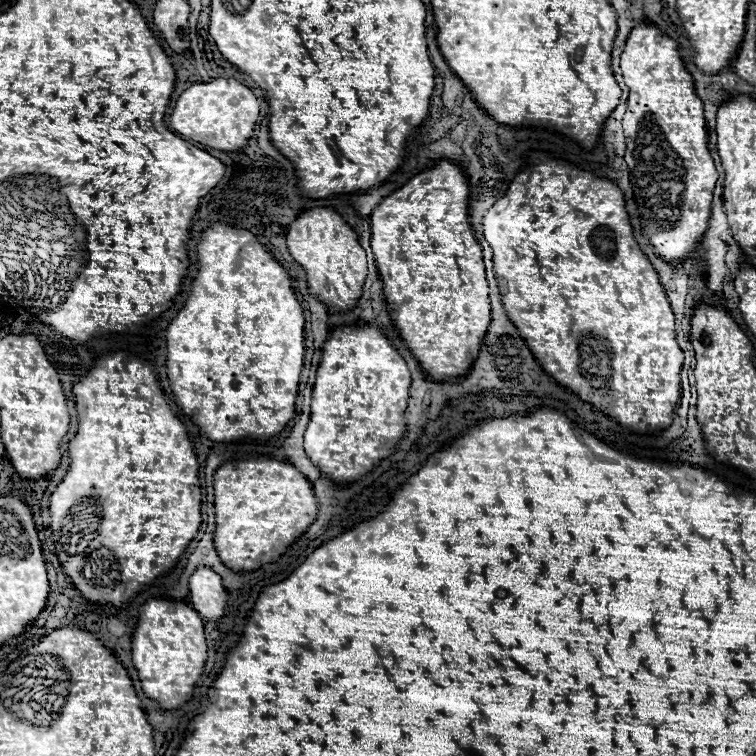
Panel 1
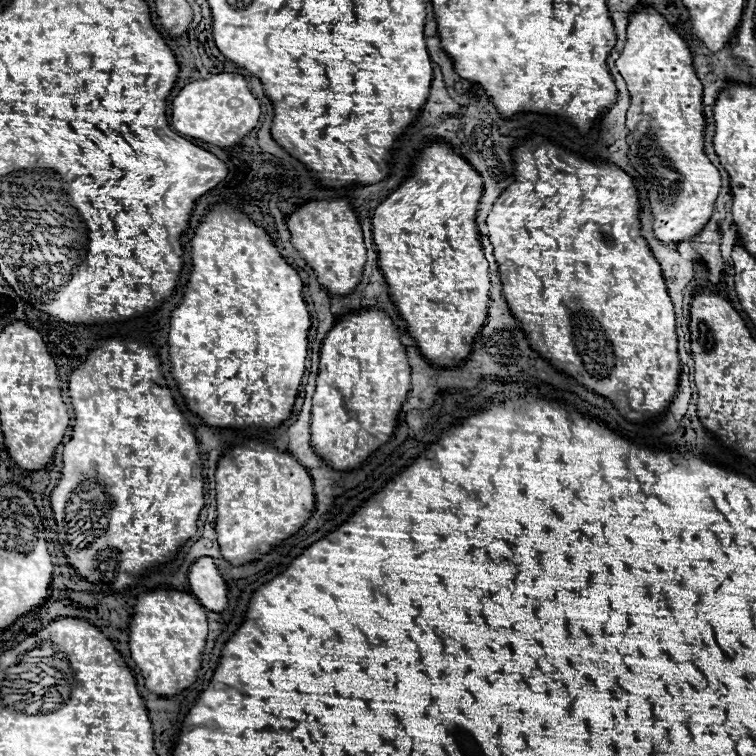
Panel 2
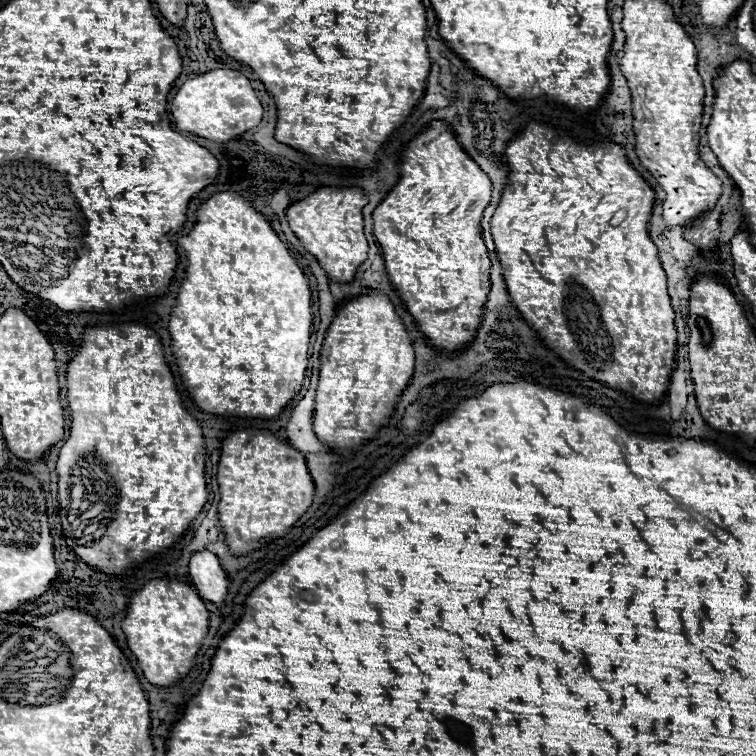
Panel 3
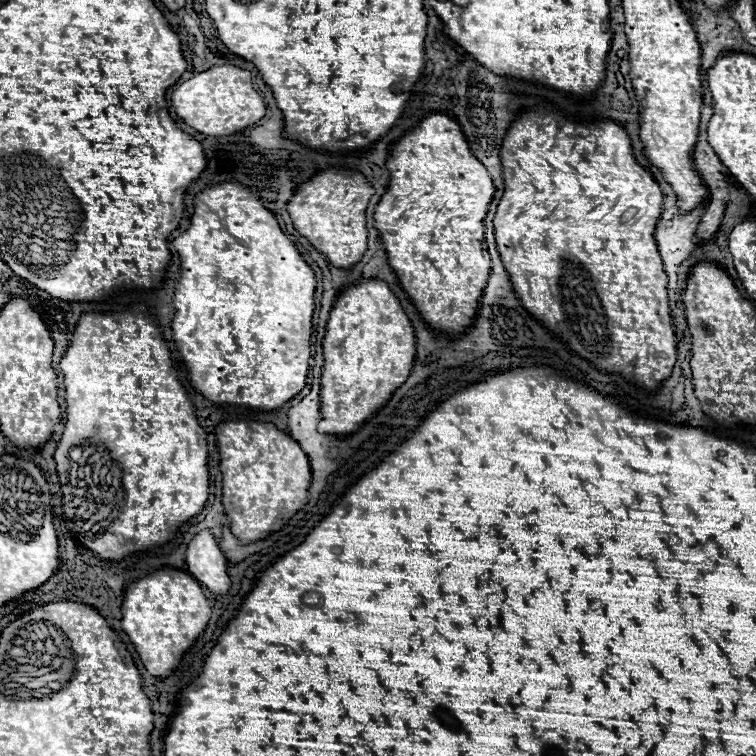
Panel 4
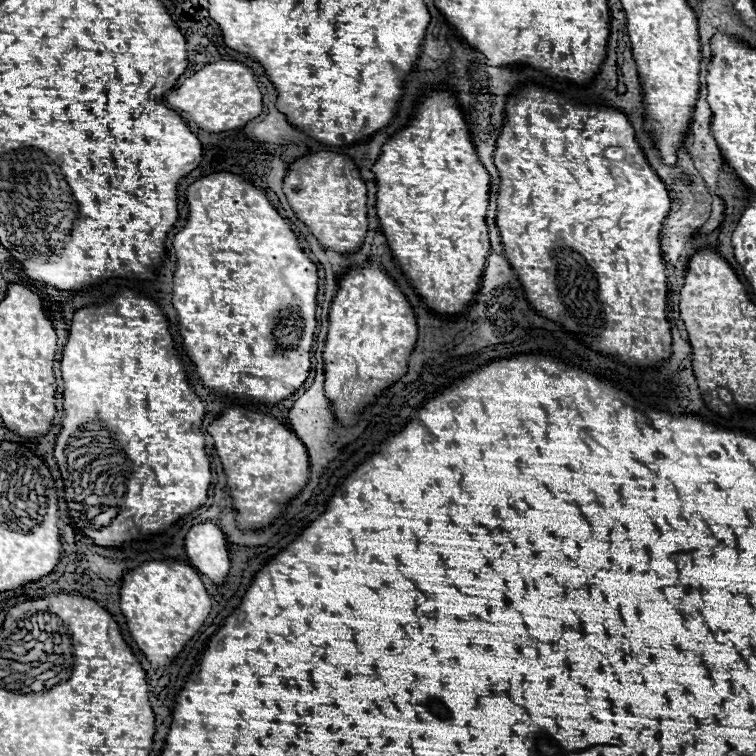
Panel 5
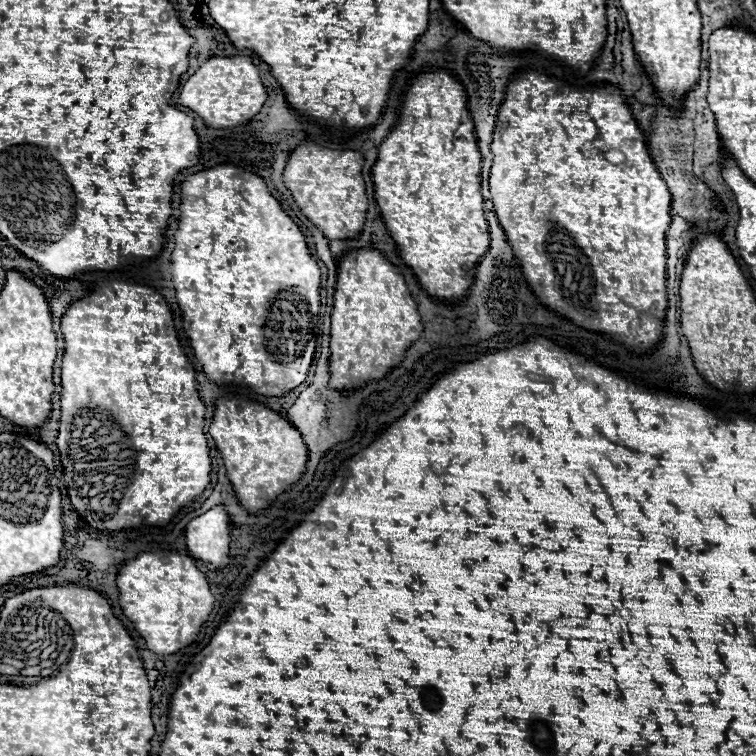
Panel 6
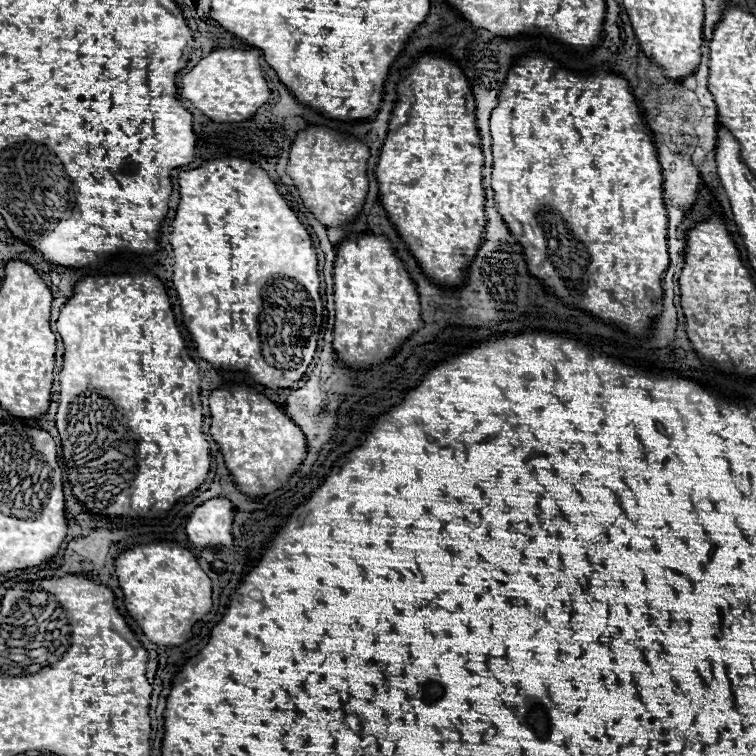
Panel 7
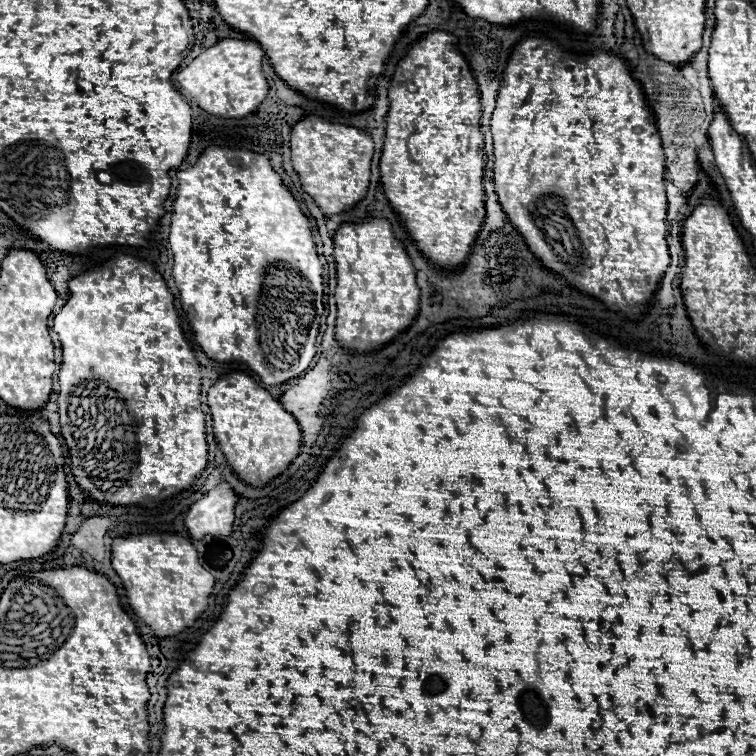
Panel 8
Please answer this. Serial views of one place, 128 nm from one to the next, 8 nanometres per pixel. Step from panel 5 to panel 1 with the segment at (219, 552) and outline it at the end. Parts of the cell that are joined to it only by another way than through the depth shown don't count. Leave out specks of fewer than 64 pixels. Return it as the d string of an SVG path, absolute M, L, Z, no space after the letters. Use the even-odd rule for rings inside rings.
M198 566L190 576L188 602L204 620L220 620L226 608L226 588L210 566Z

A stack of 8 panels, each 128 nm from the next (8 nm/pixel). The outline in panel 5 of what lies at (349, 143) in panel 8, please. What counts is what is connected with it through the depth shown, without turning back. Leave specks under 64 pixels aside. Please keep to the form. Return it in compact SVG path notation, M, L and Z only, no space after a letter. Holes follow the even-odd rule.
M314 152L290 164L284 178L284 194L296 216L310 228L324 248L354 252L366 236L366 184L350 156L336 152Z

